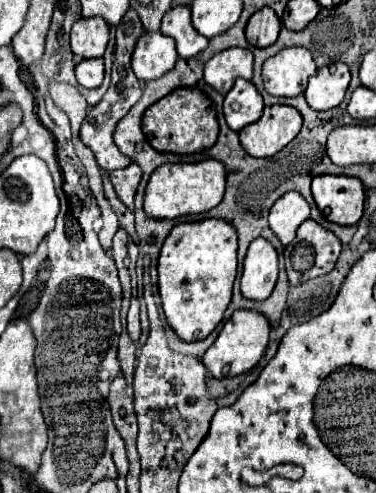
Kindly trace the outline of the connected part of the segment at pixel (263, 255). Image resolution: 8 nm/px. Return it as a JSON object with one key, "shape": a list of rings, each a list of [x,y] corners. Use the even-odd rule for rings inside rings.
{"shape":[[[256,238],[244,260],[242,274],[242,294],[250,300],[266,300],[278,278],[278,252],[276,248],[264,240]]]}

